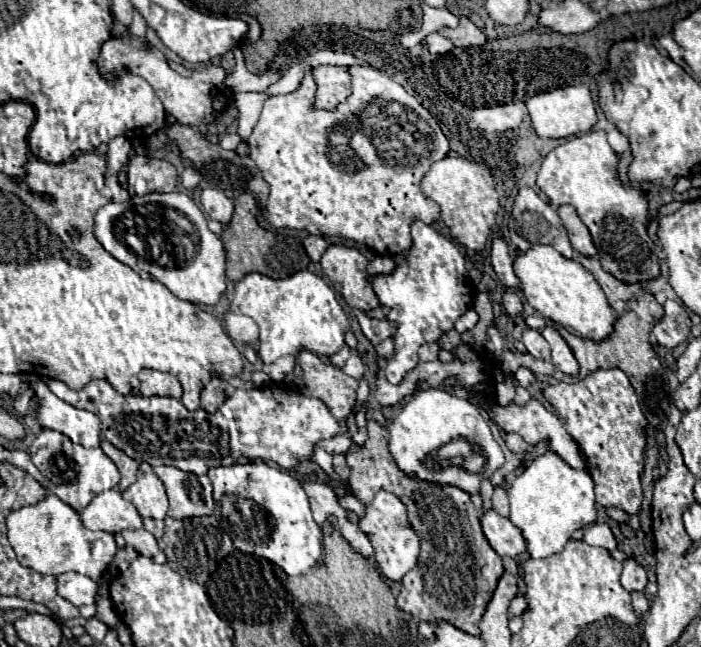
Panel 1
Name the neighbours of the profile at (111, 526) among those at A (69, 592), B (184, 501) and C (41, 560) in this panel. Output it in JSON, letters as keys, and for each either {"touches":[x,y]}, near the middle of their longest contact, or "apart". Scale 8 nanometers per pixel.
{"A":"apart","B":"apart","C":{"touches":[89,528]}}

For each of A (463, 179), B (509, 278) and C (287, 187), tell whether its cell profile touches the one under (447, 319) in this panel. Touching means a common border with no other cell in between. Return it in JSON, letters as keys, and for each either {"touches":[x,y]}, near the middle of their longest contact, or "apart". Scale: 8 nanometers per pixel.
{"A":{"touches":[454,240]},"B":"apart","C":{"touches":[409,229]}}

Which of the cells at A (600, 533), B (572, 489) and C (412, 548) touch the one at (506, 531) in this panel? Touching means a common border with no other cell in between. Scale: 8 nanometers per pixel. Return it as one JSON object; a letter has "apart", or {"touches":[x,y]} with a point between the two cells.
{"A":"apart","B":{"touches":[519,531]},"C":"apart"}

